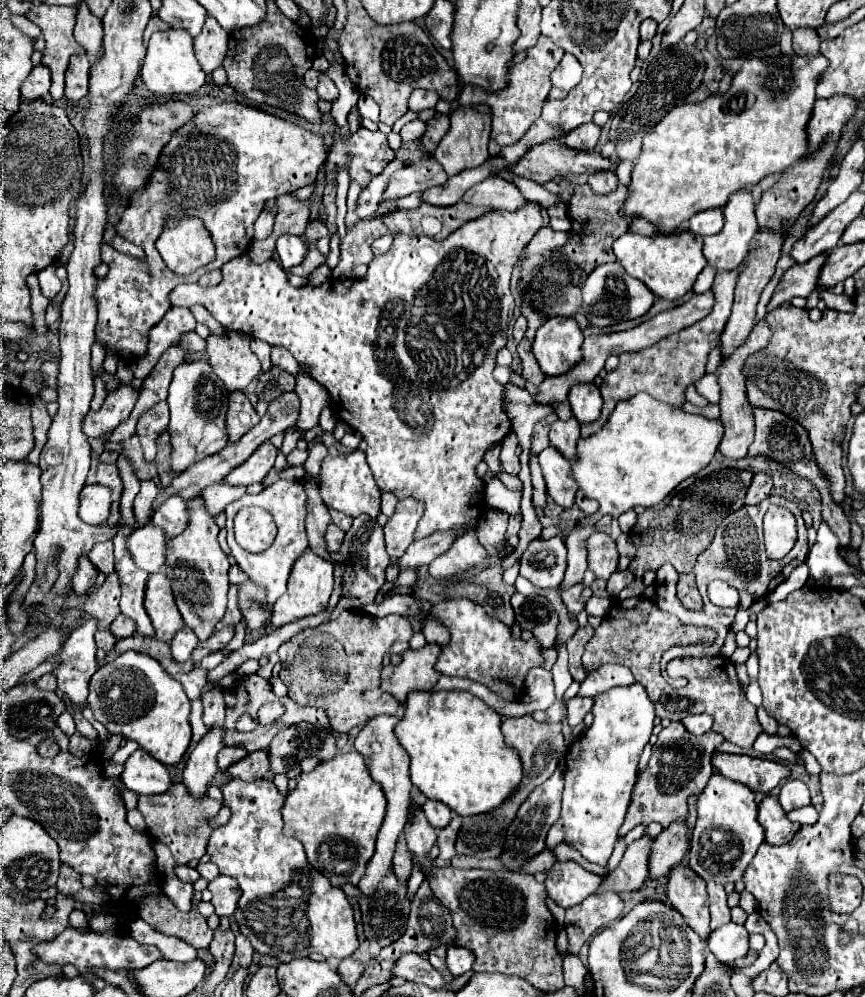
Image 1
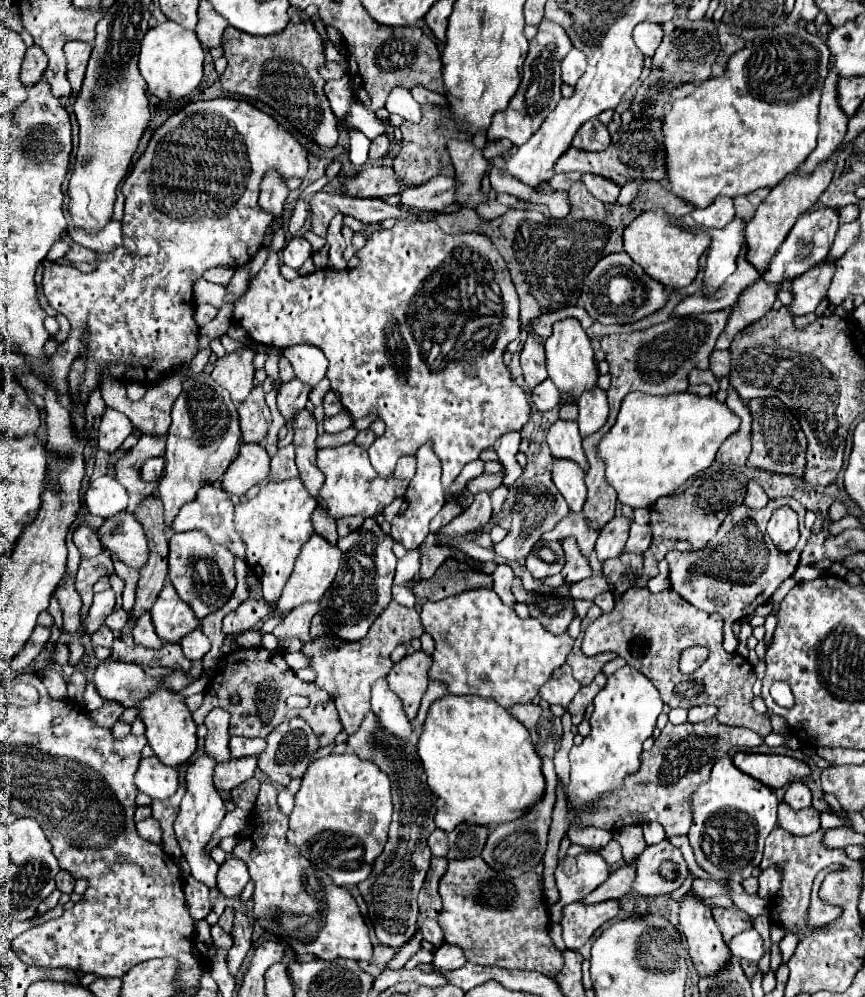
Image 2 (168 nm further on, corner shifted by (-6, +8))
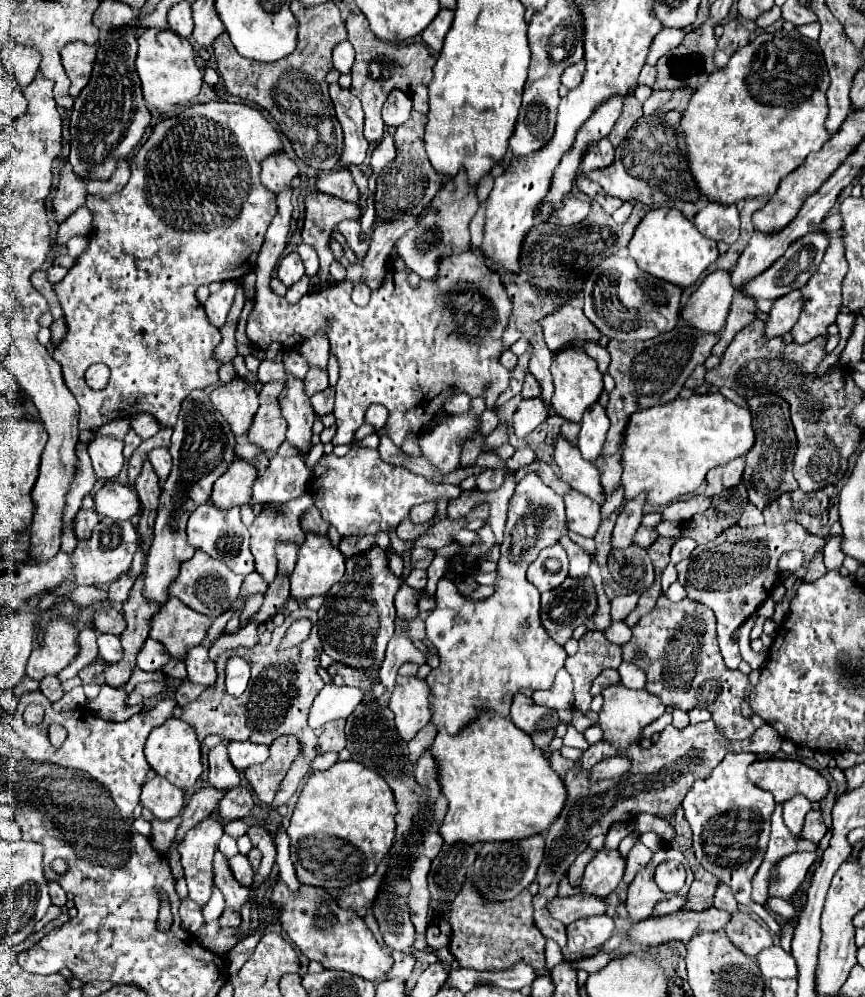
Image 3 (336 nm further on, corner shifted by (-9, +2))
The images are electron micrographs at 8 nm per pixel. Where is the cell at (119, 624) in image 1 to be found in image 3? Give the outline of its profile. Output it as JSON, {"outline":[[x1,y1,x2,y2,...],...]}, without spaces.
{"outline":[[100,608,100,610,96,610,94,626,96,626,96,630,102,632,102,634,120,636,122,630,126,628,126,620,124,620,122,612,116,610,116,608]]}

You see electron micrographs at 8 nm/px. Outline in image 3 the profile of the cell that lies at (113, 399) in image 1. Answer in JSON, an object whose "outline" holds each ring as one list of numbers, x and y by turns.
{"outline":[[98,436,92,440,92,444,88,444,88,454,98,478,112,478,122,470,122,448,124,442,114,436]]}

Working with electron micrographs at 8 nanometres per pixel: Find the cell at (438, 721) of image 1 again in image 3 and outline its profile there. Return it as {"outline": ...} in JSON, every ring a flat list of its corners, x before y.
{"outline":[[486,712,482,714,482,718,476,718,470,726,464,726,456,736,438,730,438,736,432,744,432,754,438,768,440,792,448,800,448,812,440,825,440,834,448,844,522,840,546,832,564,806,564,782,550,768,548,760,544,758,544,752,534,746,532,738,526,732,518,730,514,722,502,718,500,714]]}

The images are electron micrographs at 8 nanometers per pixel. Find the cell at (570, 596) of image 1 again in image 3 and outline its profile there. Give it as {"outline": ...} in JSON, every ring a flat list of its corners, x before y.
{"outline":[[562,536,560,544,566,550,568,560,570,560,570,578,586,576,588,568,590,568,590,562,592,562,592,554,586,552,584,548,580,548,576,542,572,542,568,536]]}

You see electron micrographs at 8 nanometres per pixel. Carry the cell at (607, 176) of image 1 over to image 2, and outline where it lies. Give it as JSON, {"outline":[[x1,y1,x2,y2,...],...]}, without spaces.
{"outline":[[583,174,581,180,587,186,587,190,595,198,599,198,601,202,609,202,609,204,617,202,617,196,619,196,621,188,617,184,611,184,611,180,607,180,603,176,595,176,595,174]]}

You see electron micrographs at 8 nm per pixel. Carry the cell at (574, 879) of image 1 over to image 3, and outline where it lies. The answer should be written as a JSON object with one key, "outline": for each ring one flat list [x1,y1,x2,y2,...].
{"outline":[[618,850,600,852,584,870,578,890,588,896,602,896,606,898,610,892,616,890,618,882,624,874,624,858]]}

